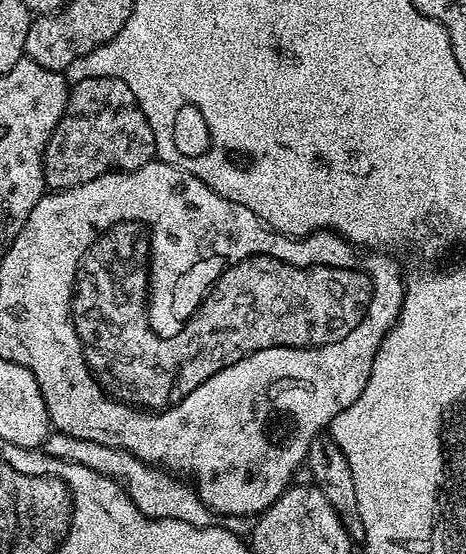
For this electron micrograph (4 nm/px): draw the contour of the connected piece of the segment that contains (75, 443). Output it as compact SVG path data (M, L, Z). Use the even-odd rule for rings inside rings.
M50 432L46 436L43 450L53 458L83 464L83 468L91 468L95 472L106 474L108 478L116 478L131 496L139 512L143 512L148 518L183 520L183 524L192 526L210 525L211 511L202 504L201 496L196 489L188 481L182 480L176 473L160 465L146 464L137 455L115 446L95 444L95 440L79 440L79 436L69 436L60 432Z

